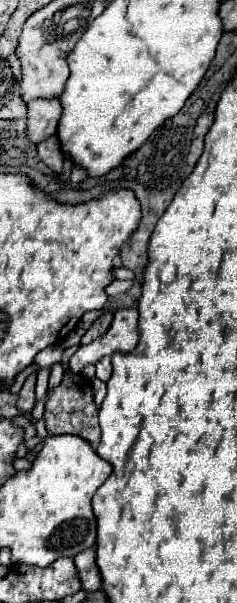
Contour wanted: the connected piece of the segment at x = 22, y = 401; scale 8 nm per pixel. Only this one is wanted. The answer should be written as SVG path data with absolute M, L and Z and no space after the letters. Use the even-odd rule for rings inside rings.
M31 373L25 383L23 383L23 389L19 391L19 399L17 399L17 409L23 411L23 413L29 413L35 405L35 373Z

